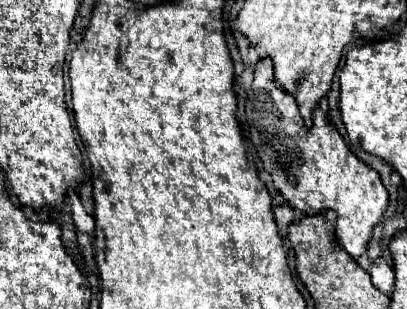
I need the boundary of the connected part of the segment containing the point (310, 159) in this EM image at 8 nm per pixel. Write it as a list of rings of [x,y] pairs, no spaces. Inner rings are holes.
[[[260,60],[256,64],[252,90],[246,98],[246,116],[250,140],[286,204],[300,210],[304,216],[334,210],[338,214],[338,244],[354,260],[360,258],[368,250],[374,226],[388,208],[388,192],[380,176],[352,154],[320,108],[312,114],[312,128],[306,128],[292,94],[276,84],[270,60]]]

